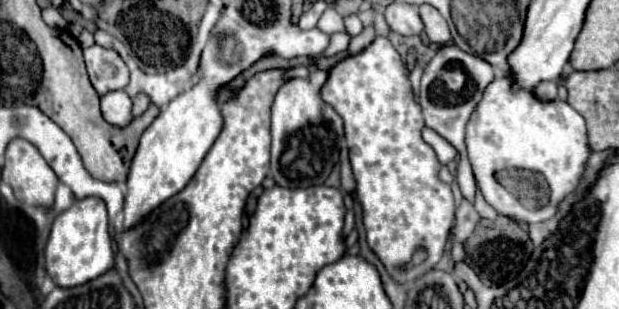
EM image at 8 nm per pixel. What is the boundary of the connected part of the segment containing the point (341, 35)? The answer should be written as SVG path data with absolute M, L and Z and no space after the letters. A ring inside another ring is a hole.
M337 32L331 36L330 46L325 50L324 56L333 56L339 52L347 50L349 46L349 32Z

